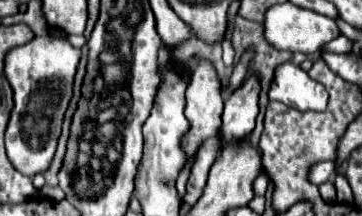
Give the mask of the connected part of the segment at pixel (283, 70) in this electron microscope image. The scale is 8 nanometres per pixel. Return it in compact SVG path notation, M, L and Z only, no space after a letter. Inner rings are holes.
M282 63L274 69L268 97L300 111L324 111L328 103L328 93L324 85L310 79L306 71L292 63Z

